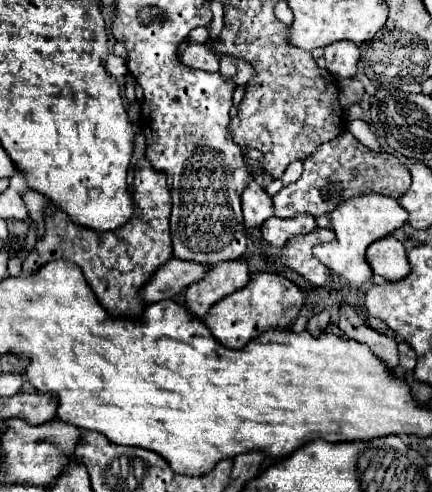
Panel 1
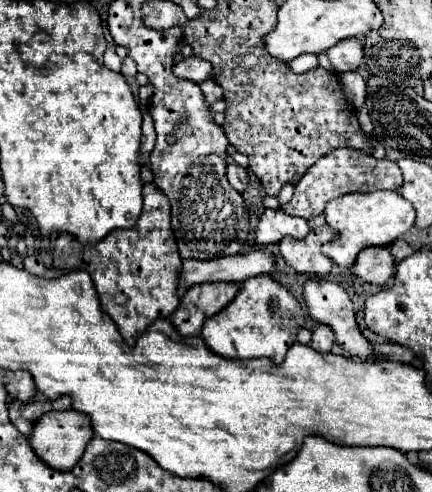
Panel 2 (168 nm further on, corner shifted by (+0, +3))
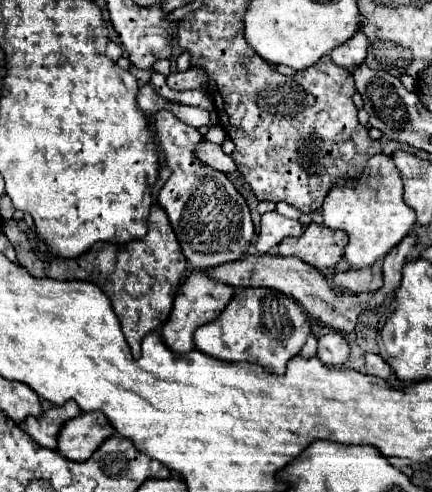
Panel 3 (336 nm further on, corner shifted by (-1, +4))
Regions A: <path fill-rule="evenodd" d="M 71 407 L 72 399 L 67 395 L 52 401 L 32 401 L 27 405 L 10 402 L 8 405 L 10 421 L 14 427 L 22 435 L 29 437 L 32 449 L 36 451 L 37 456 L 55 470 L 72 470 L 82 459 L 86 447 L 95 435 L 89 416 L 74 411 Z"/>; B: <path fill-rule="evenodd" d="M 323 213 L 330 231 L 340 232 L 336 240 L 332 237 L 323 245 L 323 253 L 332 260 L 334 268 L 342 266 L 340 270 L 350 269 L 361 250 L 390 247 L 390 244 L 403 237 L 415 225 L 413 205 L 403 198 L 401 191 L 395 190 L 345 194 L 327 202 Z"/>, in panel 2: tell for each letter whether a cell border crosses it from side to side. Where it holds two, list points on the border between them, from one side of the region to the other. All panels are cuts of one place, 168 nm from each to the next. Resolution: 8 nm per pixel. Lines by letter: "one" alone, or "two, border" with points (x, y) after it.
A: two, border (71, 409), (51, 409), (46, 411), (33, 424), (29, 436)
B: one

